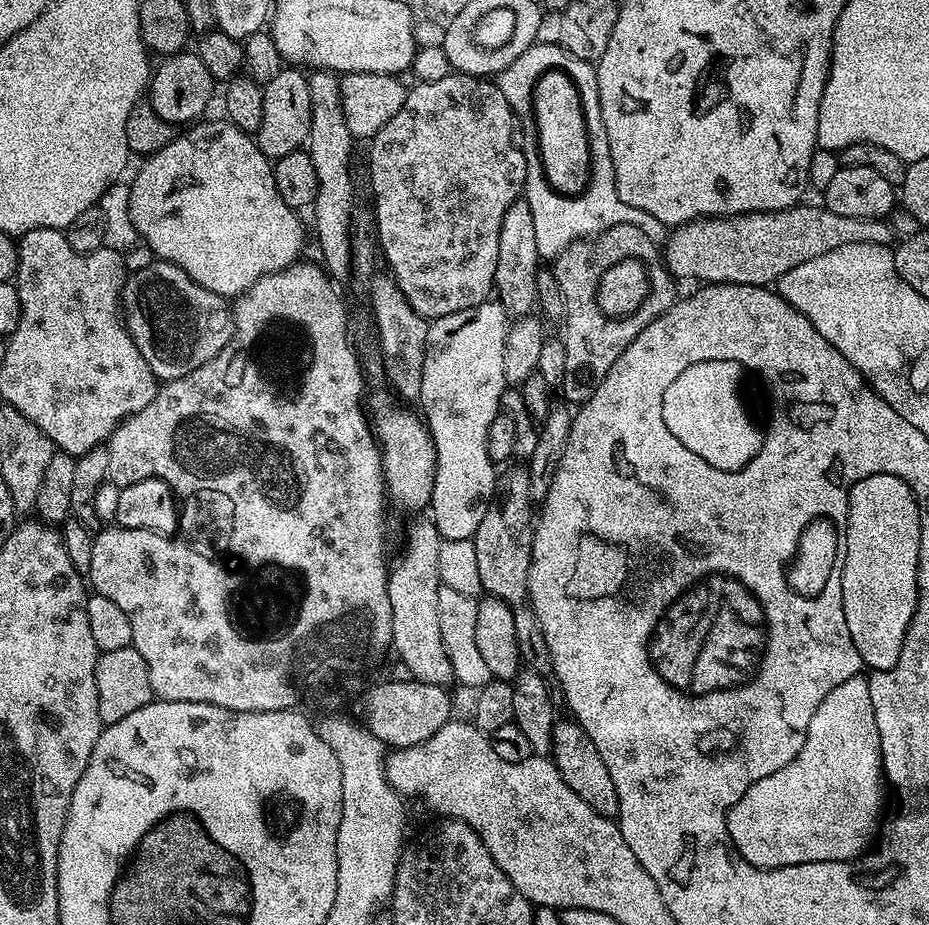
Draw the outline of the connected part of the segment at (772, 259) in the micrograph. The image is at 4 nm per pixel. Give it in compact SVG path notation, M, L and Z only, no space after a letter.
M801 202L794 208L777 212L765 210L742 216L691 220L671 229L662 248L662 259L669 272L681 281L772 286L786 270L794 270L794 266L802 266L802 262L810 262L810 258L838 250L838 246L851 246L853 242L893 243L887 219L846 218L846 214L834 214L819 203L808 203Z

